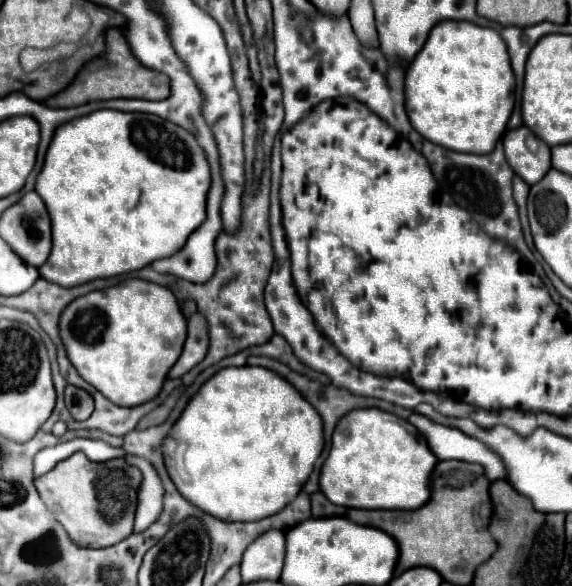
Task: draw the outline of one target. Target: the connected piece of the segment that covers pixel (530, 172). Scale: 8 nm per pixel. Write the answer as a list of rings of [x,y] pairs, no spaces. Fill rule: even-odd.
[[[526,126],[508,130],[502,136],[502,144],[504,144],[506,162],[510,164],[510,168],[520,178],[524,178],[524,182],[528,182],[532,186],[540,178],[544,178],[544,174],[550,170],[550,148],[544,142],[540,142],[536,152],[528,150],[528,146],[526,146],[528,134],[530,134],[530,130]]]

